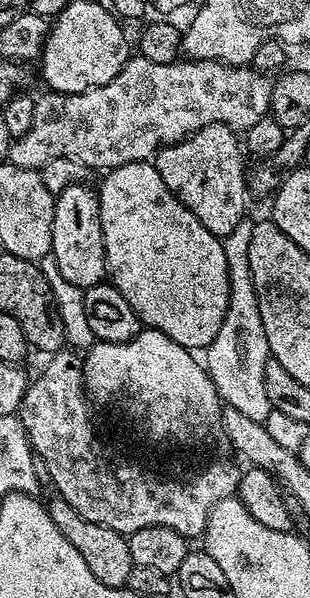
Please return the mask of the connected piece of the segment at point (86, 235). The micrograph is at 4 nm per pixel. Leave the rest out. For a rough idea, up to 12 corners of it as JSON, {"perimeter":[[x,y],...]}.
{"perimeter":[[96,188],[62,189],[51,254],[82,290],[107,277]]}

